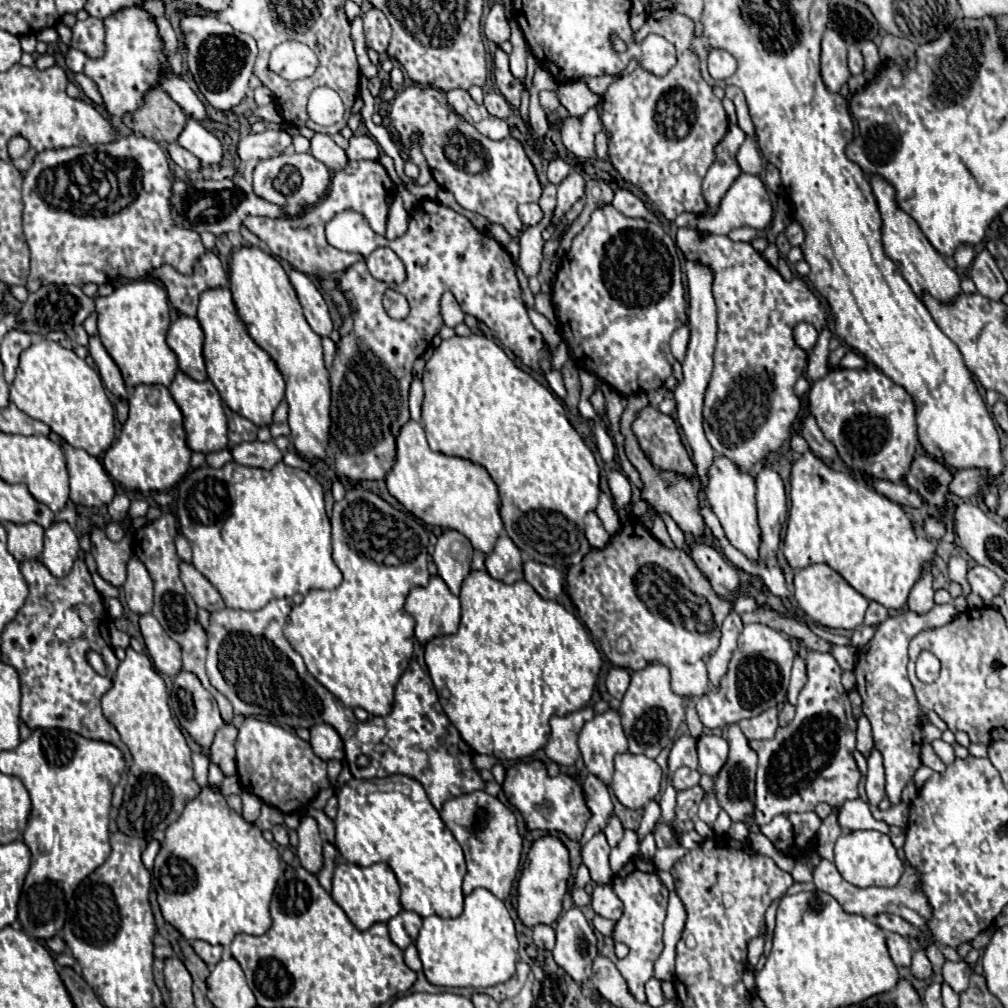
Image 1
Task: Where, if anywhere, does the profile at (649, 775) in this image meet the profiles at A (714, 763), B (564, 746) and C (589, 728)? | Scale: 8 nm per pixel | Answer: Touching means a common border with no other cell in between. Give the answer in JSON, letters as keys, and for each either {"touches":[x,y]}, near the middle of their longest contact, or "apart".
{"A":"apart","B":"apart","C":{"touches":[613,766]}}

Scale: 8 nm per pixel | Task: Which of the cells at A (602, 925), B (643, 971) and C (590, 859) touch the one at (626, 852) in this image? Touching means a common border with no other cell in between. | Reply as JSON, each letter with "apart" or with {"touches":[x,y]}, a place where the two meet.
{"A":"apart","B":{"touches":[626,863]},"C":{"touches":[609,864]}}

